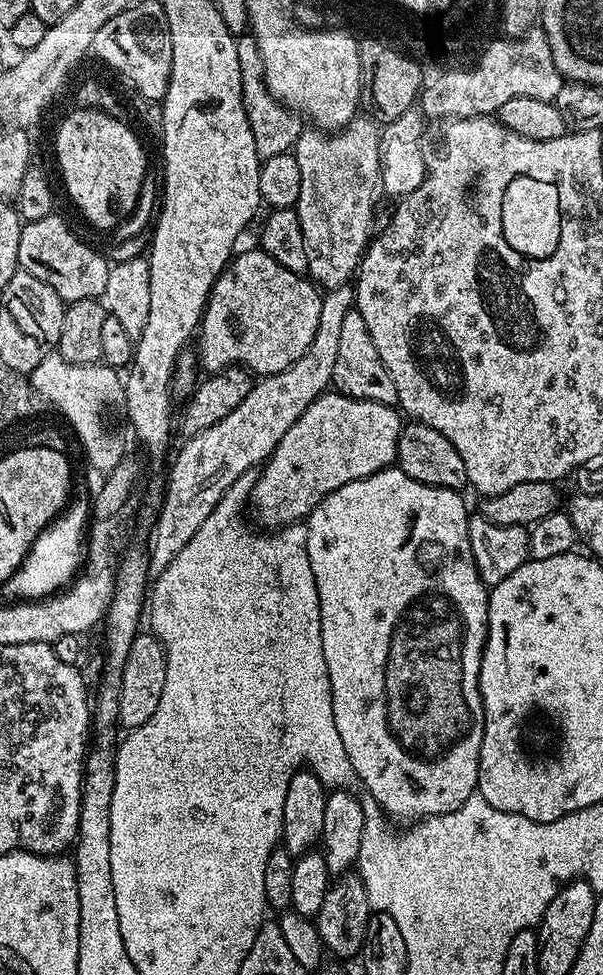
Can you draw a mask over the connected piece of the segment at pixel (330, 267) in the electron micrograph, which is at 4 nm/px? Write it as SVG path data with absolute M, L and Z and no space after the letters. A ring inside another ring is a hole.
M357 115L346 127L331 134L306 128L292 151L301 173L301 189L294 207L298 222L302 222L302 238L306 238L307 275L324 290L343 288L357 275L374 236L372 211L376 208L376 187L382 184L382 128L372 120Z

